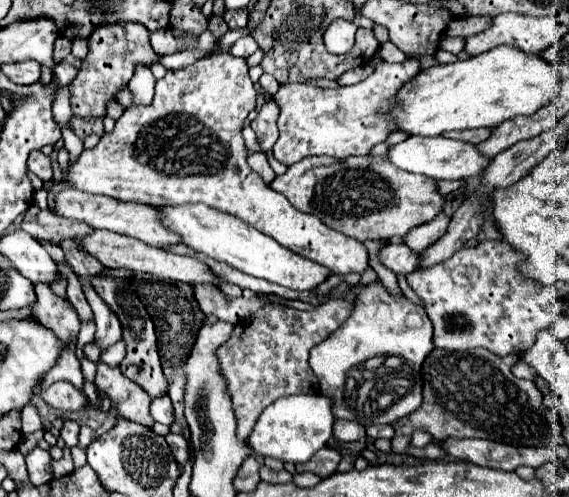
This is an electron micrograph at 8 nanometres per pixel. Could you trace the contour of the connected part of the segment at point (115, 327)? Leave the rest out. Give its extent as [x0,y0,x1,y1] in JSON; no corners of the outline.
[81,280,121,350]

